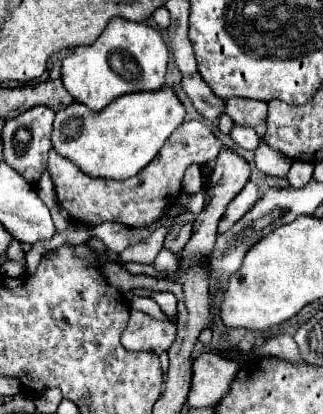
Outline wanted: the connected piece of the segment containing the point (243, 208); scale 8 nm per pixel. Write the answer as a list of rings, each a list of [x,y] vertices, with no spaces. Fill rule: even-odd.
[[[247,182],[247,186],[231,200],[231,204],[225,210],[225,216],[219,222],[219,232],[225,232],[229,226],[233,226],[255,202],[259,200],[257,186],[253,182]]]

